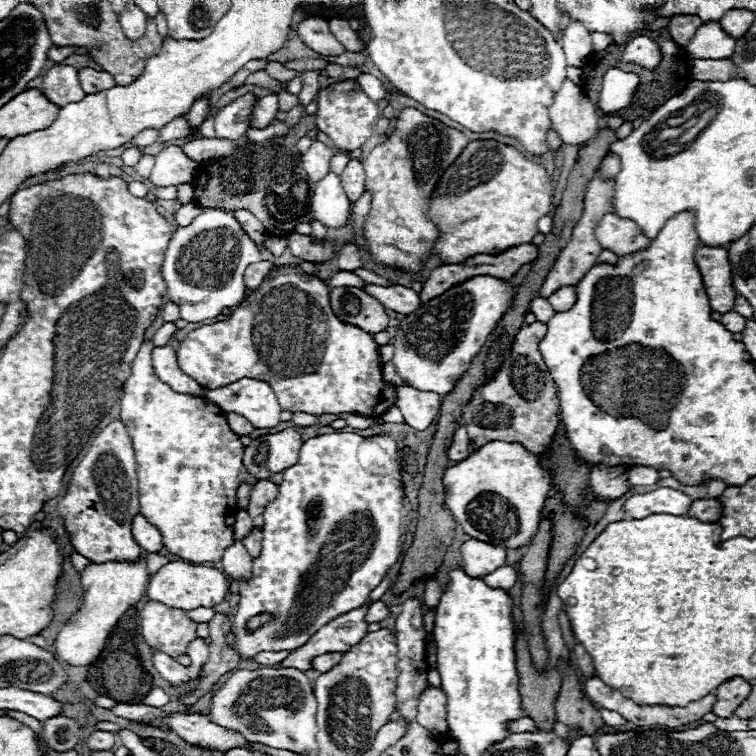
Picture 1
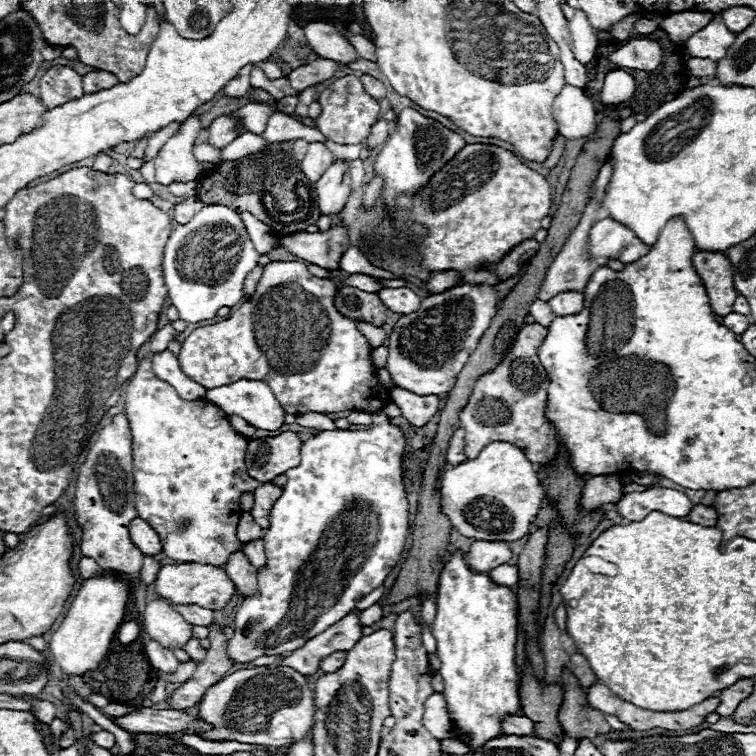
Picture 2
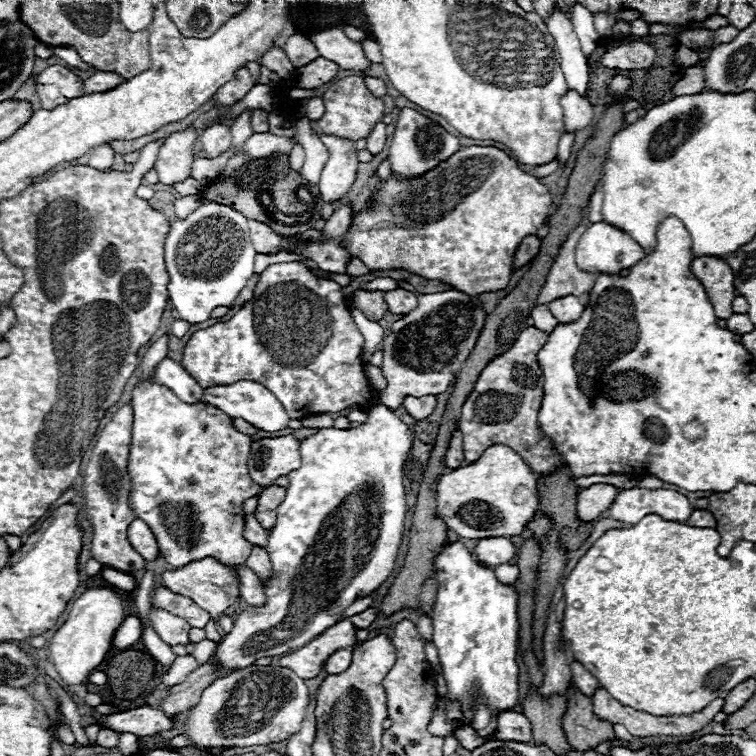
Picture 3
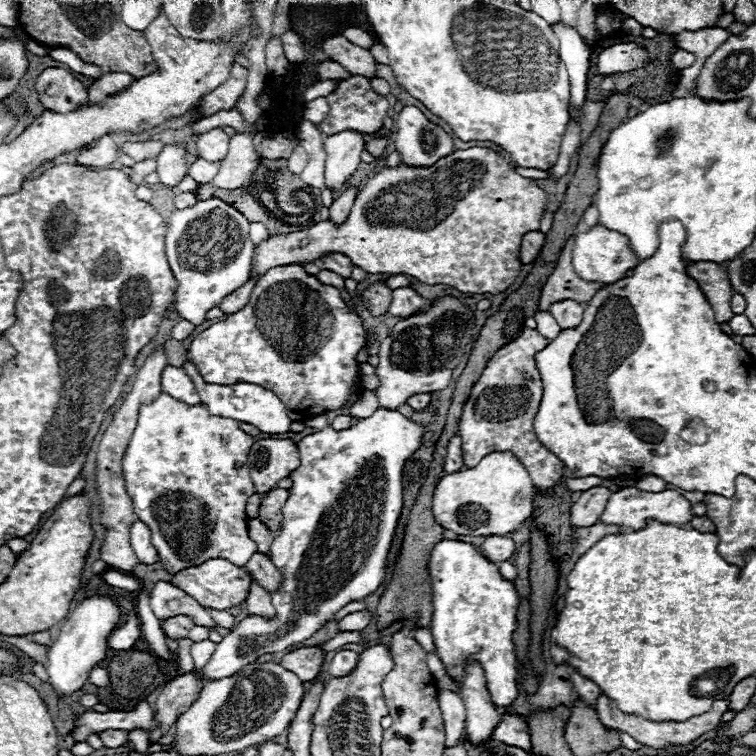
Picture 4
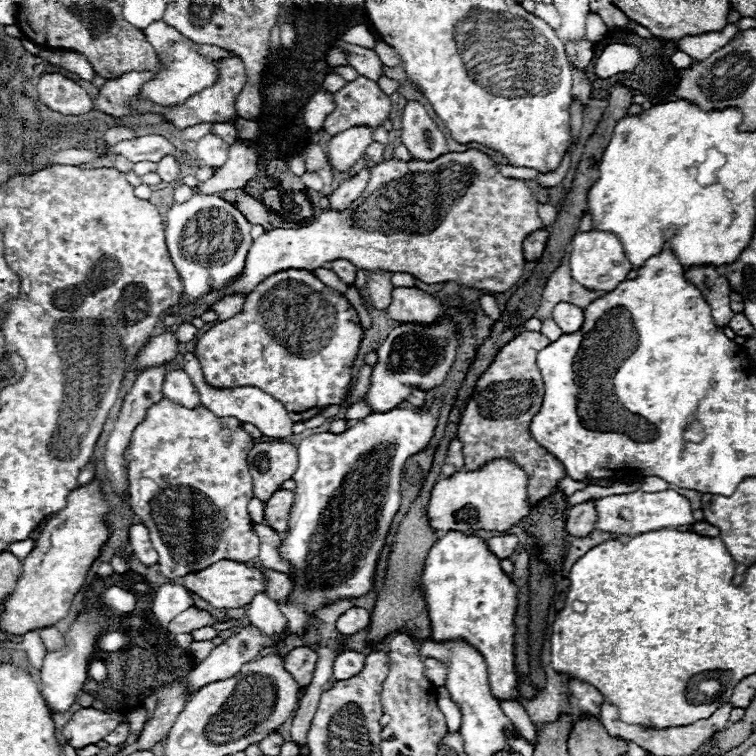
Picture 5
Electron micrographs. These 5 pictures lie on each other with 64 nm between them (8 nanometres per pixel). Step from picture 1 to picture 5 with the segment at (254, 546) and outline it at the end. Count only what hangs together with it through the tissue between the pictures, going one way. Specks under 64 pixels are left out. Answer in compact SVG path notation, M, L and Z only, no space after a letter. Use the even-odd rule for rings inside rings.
M254 560L252 566L258 568L258 570L262 570L262 574L266 574L266 594L268 594L272 600L276 600L276 602L286 602L288 594L292 592L292 582L290 582L290 578L288 578L286 574L282 574L282 572L276 572L276 570L272 570L272 568L262 566L258 560Z

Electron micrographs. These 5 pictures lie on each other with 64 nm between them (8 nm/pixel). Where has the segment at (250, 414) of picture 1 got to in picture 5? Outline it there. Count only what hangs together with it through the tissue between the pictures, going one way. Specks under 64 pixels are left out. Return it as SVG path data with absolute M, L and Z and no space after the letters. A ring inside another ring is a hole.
M186 354L184 362L182 362L186 374L190 374L190 380L194 382L194 386L198 386L198 394L202 394L202 406L208 408L212 414L226 418L232 416L240 422L248 422L254 424L264 436L274 436L274 438L284 438L288 434L292 434L292 420L288 416L288 410L282 406L282 402L278 402L276 398L272 398L270 394L254 388L254 386L238 386L238 388L214 388L210 384L206 384L202 370L200 370L200 362L196 360L194 354Z

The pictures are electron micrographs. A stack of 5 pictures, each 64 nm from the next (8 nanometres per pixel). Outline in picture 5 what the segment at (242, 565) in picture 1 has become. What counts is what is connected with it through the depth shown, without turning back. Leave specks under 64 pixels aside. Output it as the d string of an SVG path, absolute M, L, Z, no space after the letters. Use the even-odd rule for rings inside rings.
M264 592L256 594L254 600L248 604L248 620L268 634L280 632L286 626L284 614L278 610L276 602L270 600Z

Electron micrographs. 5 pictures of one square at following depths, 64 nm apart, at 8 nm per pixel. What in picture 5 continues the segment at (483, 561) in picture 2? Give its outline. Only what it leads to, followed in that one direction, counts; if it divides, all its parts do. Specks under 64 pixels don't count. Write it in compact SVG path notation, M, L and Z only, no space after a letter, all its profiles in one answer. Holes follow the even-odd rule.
M504 534L504 536L490 538L490 540L486 542L486 546L488 546L488 550L490 550L496 558L504 560L504 558L510 558L510 556L514 554L514 550L516 550L516 546L518 546L518 538L512 536L512 534Z

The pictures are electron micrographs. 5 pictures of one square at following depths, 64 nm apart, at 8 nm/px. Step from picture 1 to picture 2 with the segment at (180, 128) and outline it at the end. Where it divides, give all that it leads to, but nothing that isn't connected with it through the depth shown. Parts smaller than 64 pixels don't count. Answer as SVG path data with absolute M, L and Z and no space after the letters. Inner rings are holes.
M170 122L170 126L164 126L162 130L158 130L158 132L148 140L148 148L146 148L142 160L152 160L152 158L158 154L158 150L180 130L180 126L182 126L180 122Z

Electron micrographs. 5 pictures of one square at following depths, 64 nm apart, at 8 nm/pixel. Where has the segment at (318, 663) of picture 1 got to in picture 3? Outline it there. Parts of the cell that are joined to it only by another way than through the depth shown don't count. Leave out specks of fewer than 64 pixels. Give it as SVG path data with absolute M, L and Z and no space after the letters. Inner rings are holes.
M348 648L346 650L338 650L326 660L324 670L328 674L340 674L340 672L344 672L350 666L350 660L352 660L352 652Z

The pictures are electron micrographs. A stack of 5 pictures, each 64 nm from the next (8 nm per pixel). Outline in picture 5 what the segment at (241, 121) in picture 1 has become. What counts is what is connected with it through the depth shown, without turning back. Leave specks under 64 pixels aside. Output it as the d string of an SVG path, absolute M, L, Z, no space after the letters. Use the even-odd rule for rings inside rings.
M206 134L196 142L196 158L208 166L218 168L228 158L228 144L216 134Z

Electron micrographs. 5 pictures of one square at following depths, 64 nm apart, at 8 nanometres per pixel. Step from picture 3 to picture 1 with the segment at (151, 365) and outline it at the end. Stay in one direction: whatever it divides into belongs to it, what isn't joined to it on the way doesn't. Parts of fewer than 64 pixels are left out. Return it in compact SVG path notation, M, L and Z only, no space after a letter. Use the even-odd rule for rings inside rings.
M172 322L162 324L162 326L158 328L158 332L154 334L154 344L156 344L156 346L164 346L164 344L172 338L172 334L174 334L176 330L178 330L178 328L176 328Z

